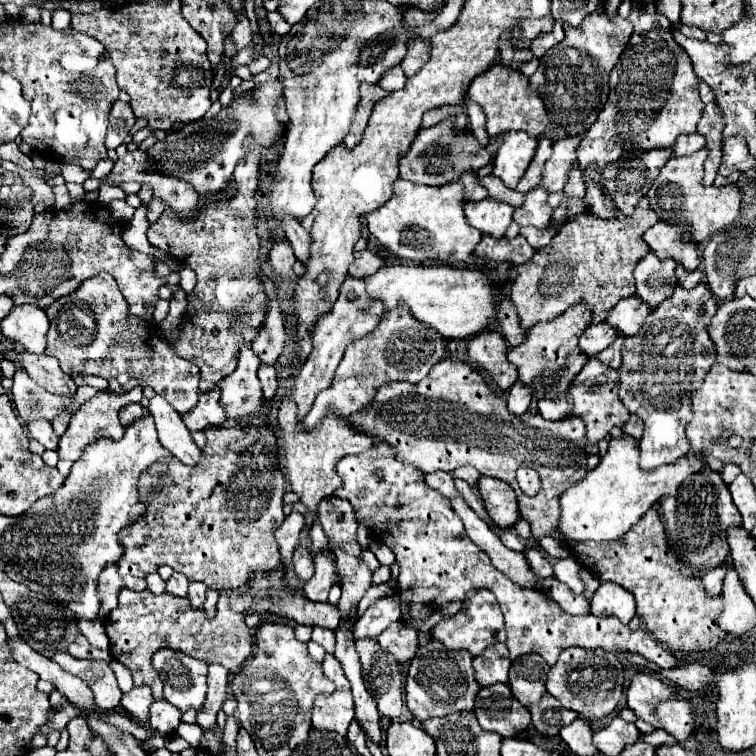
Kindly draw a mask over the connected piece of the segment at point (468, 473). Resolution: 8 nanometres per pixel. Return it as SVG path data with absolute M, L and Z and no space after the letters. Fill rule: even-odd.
M464 466L464 468L458 468L458 470L454 470L454 472L452 472L452 476L466 480L470 486L474 486L474 484L478 482L478 478L480 478L478 470L476 470L476 468L472 468L472 466Z

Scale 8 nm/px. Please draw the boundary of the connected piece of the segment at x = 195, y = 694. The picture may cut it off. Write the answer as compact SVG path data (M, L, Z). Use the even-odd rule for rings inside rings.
M158 650L152 662L164 682L164 696L170 704L174 704L182 712L186 712L188 708L204 708L208 692L206 662L194 660L174 650Z

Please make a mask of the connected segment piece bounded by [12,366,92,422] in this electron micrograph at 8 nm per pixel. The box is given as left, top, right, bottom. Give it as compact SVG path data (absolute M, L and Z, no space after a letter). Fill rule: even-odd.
M20 366L16 368L16 374L12 380L14 380L12 400L14 400L18 414L26 422L40 420L40 418L52 420L62 410L76 412L82 404L92 398L92 387L89 385L80 386L73 398L56 396L48 392L46 388L38 386Z

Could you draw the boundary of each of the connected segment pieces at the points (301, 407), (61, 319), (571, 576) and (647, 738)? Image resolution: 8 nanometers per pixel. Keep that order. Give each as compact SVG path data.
M346 276L342 288L340 288L340 296L338 300L334 302L332 310L322 316L316 326L314 326L314 334L312 334L312 352L306 360L306 364L302 366L300 370L300 376L296 378L294 386L286 388L280 396L282 398L292 398L294 404L298 406L298 422L310 412L312 404L314 404L314 398L320 390L328 388L336 376L336 368L338 368L338 362L342 360L346 348L350 344L354 344L356 340L364 338L368 332L372 332L380 318L382 318L382 306L370 306L370 310L366 310L366 290L364 290L364 280L360 278L350 278Z
M98 272L96 276L86 278L76 292L58 298L44 312L50 318L48 346L44 354L58 358L60 368L66 374L100 376L106 380L118 380L122 386L136 378L142 386L150 386L154 392L162 394L180 416L198 404L198 366L180 358L162 338L160 330L152 330L144 318L136 318L128 312L128 304L108 272Z
M570 558L559 559L553 566L553 575L561 583L567 585L577 596L584 596L585 586L579 577L581 566Z
M656 729L650 734L642 734L641 739L654 747L658 747L660 745L681 745L674 737L668 735L661 729Z

